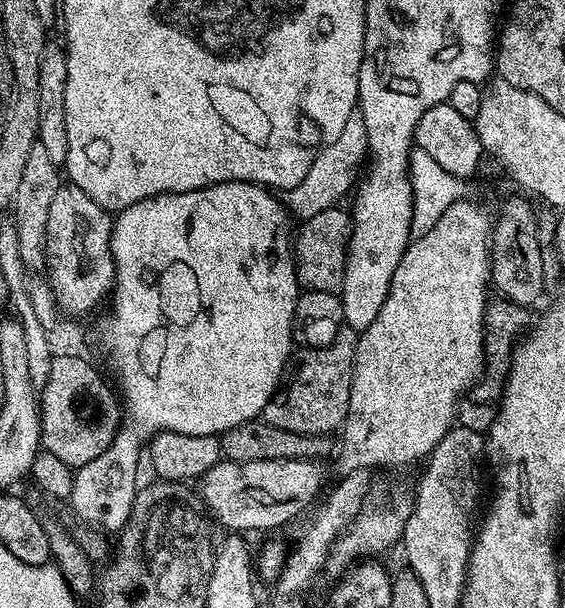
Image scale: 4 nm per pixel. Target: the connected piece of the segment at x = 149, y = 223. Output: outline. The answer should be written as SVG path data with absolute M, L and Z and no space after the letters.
M217 183L204 189L196 189L188 193L175 195L157 195L151 199L140 201L136 205L126 207L117 212L112 229L112 257L116 265L112 300L114 308L110 311L110 320L106 323L106 332L102 339L106 342L106 355L110 358L110 367L118 374L117 386L120 388L120 399L124 404L124 422L119 426L116 437L108 449L96 461L88 461L88 465L77 468L74 472L74 484L68 500L68 506L90 527L99 527L102 531L117 533L128 521L130 510L134 504L140 486L138 480L138 462L143 462L144 445L149 444L155 434L160 431L175 431L185 435L216 435L232 429L236 425L255 422L261 416L264 405L278 390L284 379L284 372L292 359L290 342L294 339L296 324L294 310L300 294L298 271L294 267L294 248L292 246L291 216L288 214L283 200L277 194L256 183Z

